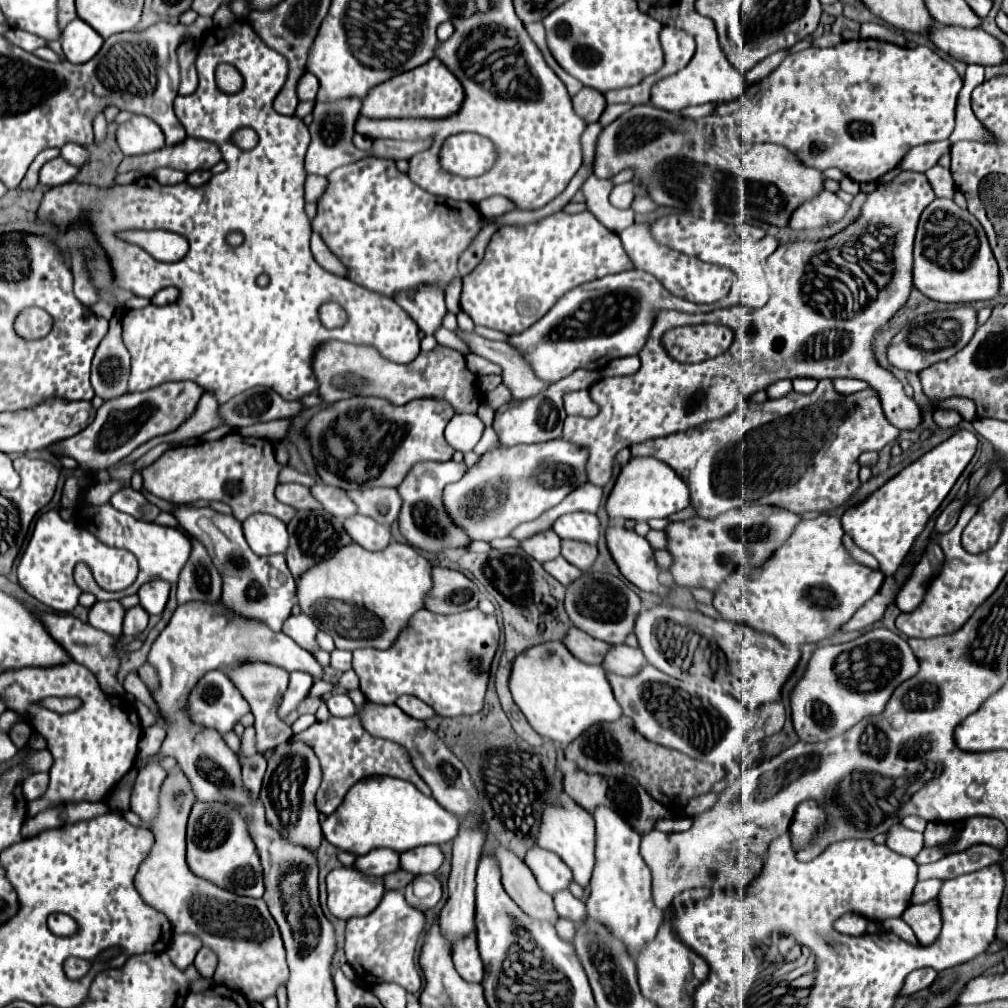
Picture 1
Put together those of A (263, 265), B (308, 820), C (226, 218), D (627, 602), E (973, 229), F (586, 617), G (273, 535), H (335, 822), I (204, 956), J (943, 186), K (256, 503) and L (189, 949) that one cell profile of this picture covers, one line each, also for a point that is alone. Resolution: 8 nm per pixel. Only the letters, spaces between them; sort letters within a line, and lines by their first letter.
A C
B
D F
E
G
H
I
J
K
L

